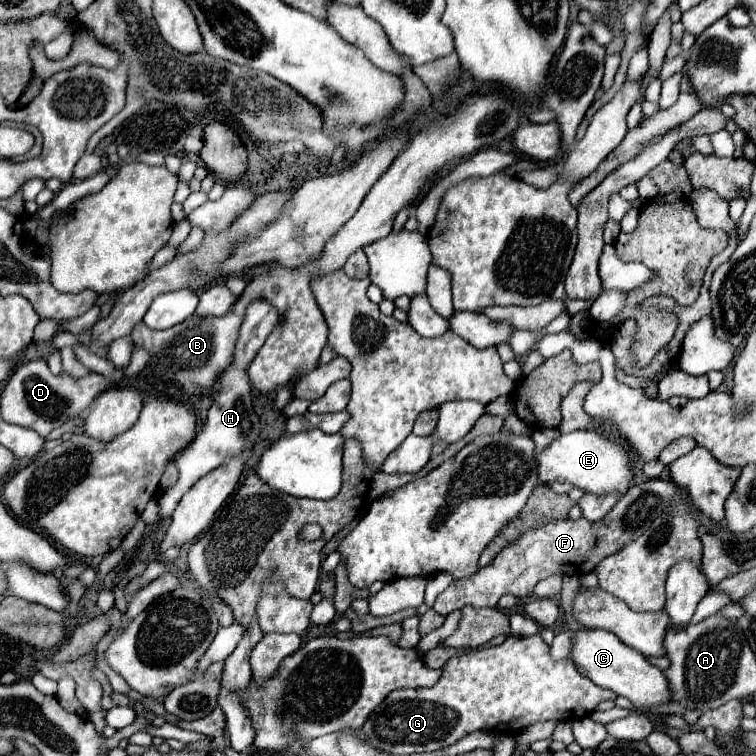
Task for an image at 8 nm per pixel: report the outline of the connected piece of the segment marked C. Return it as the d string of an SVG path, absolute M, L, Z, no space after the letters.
M577 629L571 631L571 649L569 649L569 659L599 687L603 689L611 689L617 695L629 699L633 705L637 707L655 707L659 703L667 703L671 693L667 691L667 679L663 679L663 671L659 671L657 667L649 665L649 661L635 649L627 647L625 643L621 643L615 635L603 631L603 629Z

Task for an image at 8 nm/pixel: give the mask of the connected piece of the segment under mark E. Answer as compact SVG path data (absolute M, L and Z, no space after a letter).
M571 431L553 439L543 451L535 453L537 459L537 475L541 483L563 483L569 481L575 487L587 493L627 493L631 487L631 465L629 455L617 443L607 437L597 435L595 431Z

